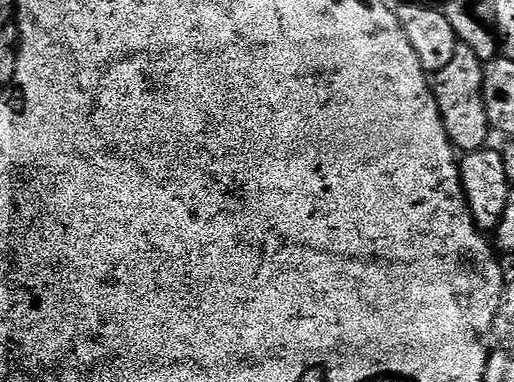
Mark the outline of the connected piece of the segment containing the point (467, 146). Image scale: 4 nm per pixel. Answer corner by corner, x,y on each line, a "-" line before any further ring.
459,43
452,61
444,65
444,69
433,72
432,86
436,105
440,109
440,117
444,121
444,129
448,133
451,145
459,152
481,151
492,134
488,121
486,106
484,105
484,60
476,57
468,45

